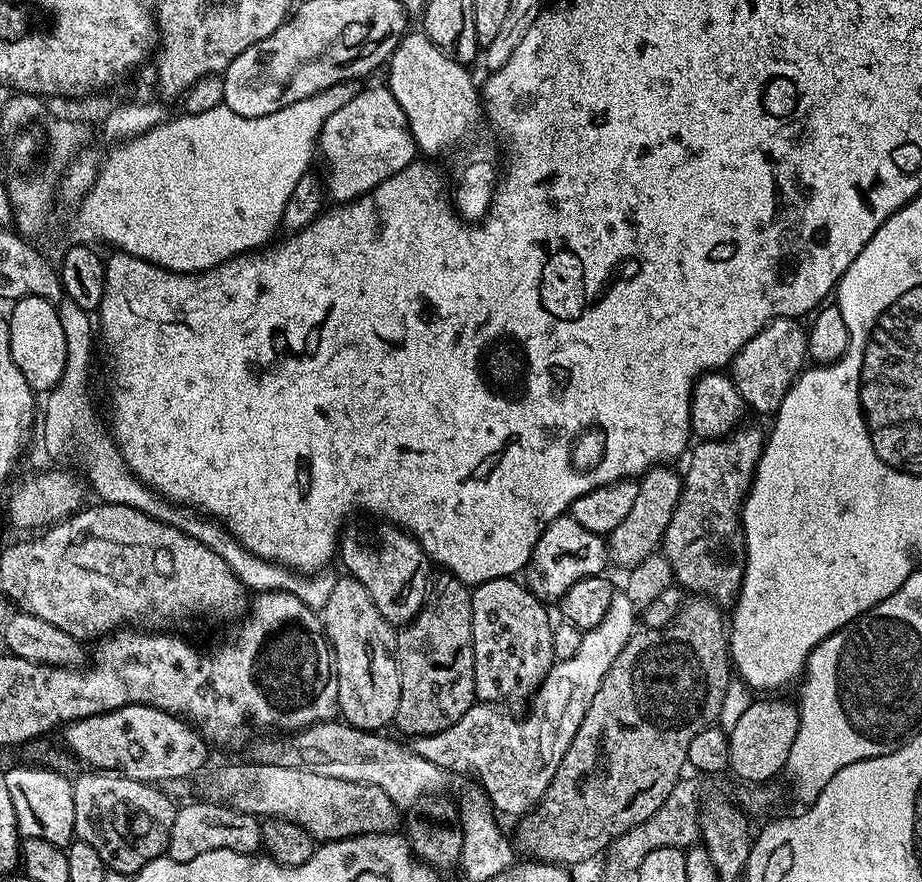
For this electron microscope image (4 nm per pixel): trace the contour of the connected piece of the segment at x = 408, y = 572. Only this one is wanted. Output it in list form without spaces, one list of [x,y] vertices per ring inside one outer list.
[[[368,522],[361,528],[343,529],[338,541],[338,560],[344,563],[343,571],[353,576],[366,590],[370,590],[370,598],[374,598],[374,606],[378,606],[378,614],[386,618],[394,626],[408,624],[424,605],[430,592],[430,561],[417,540],[387,522]]]

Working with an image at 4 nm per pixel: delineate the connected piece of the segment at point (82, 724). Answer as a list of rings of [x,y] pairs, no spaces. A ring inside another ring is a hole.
[[[128,704],[113,712],[75,720],[72,724],[64,725],[62,735],[65,744],[63,747],[75,759],[77,756],[78,759],[85,760],[90,764],[88,766],[96,770],[107,770],[145,782],[188,780],[207,762],[210,751],[204,737],[191,723],[173,713],[164,712],[161,708],[151,708],[149,704]]]

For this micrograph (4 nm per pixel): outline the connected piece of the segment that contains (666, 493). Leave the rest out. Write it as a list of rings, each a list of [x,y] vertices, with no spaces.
[[[672,466],[649,468],[638,483],[638,499],[630,506],[626,518],[614,530],[608,533],[606,543],[610,549],[610,560],[613,565],[631,570],[661,547],[666,526],[678,506],[678,498],[684,485],[681,473],[675,472]]]

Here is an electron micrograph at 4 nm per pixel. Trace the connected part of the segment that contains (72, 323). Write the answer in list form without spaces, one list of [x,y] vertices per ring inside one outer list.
[[[68,314],[61,315],[60,321],[66,334],[66,370],[45,399],[48,400],[44,404],[45,450],[56,460],[62,459],[63,456],[84,456],[88,465],[85,466],[83,475],[91,491],[93,488],[103,503],[134,506],[134,510],[142,510],[142,514],[150,514],[150,518],[181,528],[186,535],[210,546],[210,550],[221,556],[230,566],[230,570],[234,570],[236,577],[244,583],[244,587],[253,593],[293,592],[298,598],[302,598],[302,602],[306,602],[306,606],[322,610],[337,582],[337,577],[331,576],[331,571],[301,574],[293,572],[291,568],[285,568],[275,560],[263,560],[261,556],[255,556],[250,550],[243,548],[240,541],[223,524],[205,518],[191,508],[173,504],[152,489],[145,488],[140,480],[133,476],[124,462],[124,456],[116,447],[115,439],[110,438],[105,427],[103,430],[95,410],[92,409],[92,392],[88,389],[88,367],[92,364],[92,336],[88,333],[88,324],[84,320],[75,320]]]

